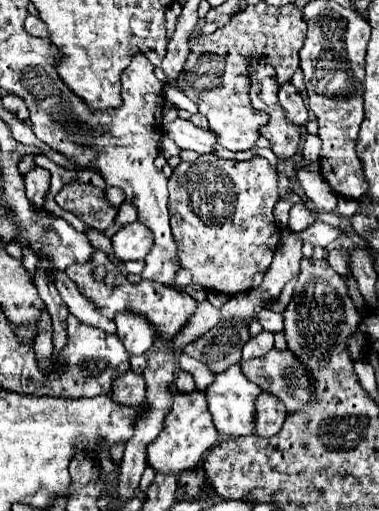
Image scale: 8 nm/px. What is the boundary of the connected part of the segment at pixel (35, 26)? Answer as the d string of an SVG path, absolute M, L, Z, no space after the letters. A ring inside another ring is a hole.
M27 16L25 30L35 38L47 38L47 28L45 28L45 24L41 24L41 20L37 16Z

